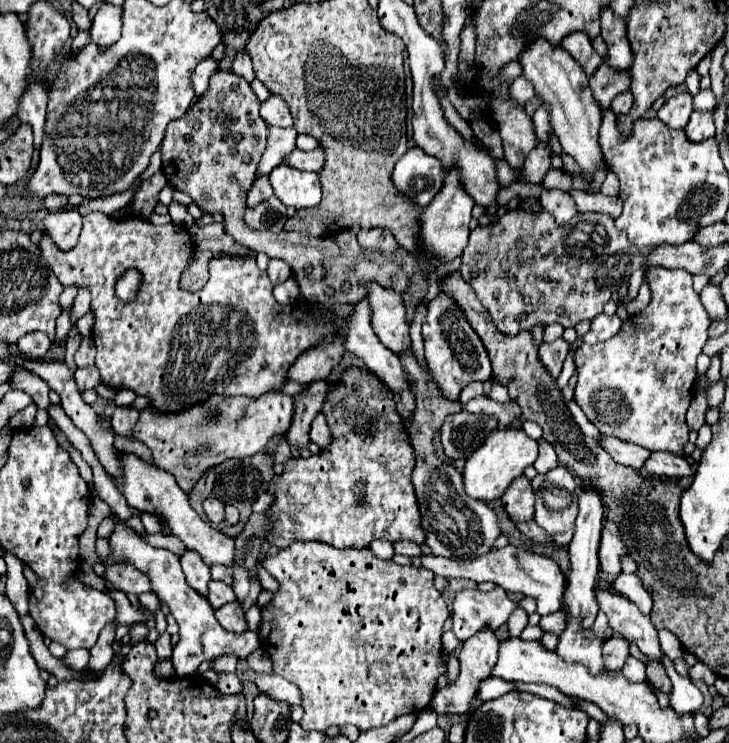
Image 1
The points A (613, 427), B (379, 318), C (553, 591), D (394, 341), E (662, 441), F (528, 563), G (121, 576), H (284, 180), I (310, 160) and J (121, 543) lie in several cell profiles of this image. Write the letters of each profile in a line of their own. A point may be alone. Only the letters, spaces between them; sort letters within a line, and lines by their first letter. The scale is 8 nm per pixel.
A E
B D
C F
G
H
I
J

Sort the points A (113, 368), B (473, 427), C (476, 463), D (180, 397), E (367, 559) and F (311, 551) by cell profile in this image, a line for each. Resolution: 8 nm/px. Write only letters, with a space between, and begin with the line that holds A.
A D
B
C
E F

